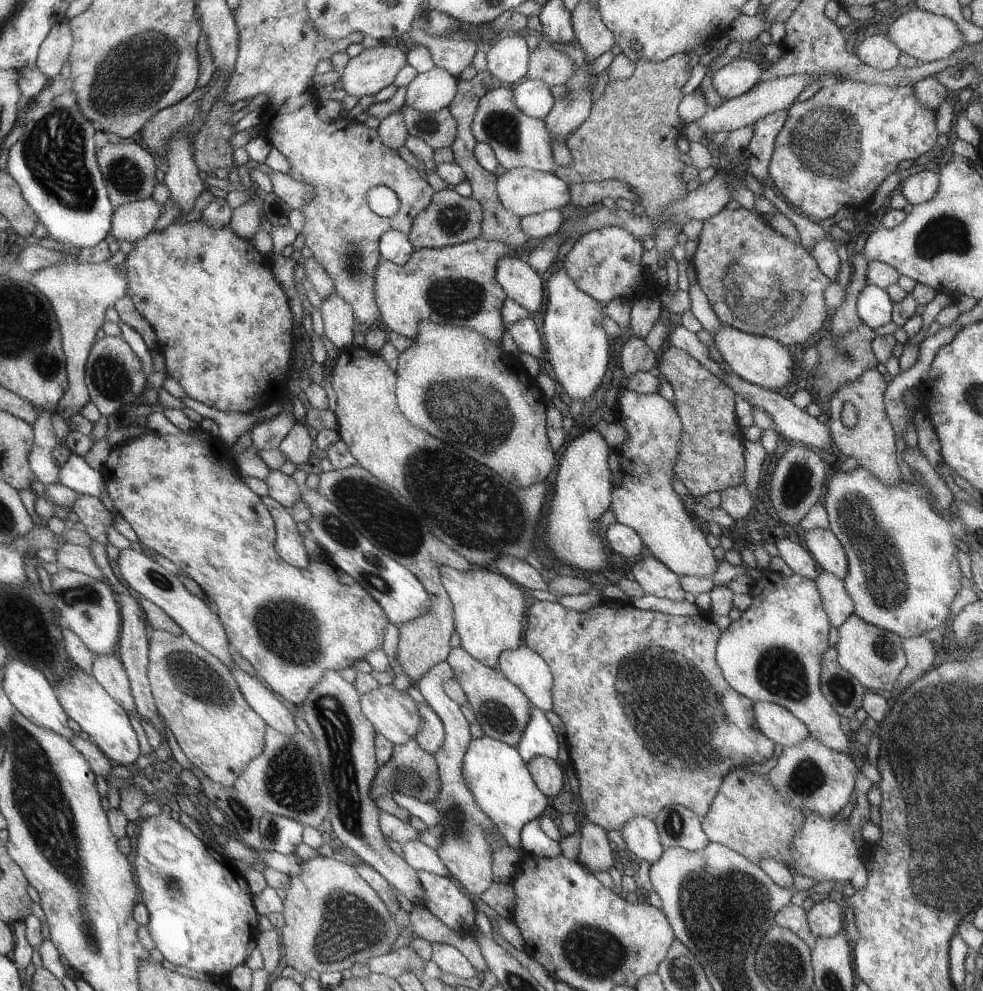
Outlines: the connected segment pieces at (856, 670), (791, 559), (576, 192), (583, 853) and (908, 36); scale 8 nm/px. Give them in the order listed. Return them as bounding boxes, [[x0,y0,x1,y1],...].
[[834,613,907,691],[773,532,818,581],[568,181,638,208],[578,822,615,873],[885,9,966,63]]

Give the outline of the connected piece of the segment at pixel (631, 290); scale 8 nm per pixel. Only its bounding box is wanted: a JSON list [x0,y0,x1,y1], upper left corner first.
[562,226,661,305]

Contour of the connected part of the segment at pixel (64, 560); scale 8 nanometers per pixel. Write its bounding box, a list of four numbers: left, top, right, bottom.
[56,543,106,581]

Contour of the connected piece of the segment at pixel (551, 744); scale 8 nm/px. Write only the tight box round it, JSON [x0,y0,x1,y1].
[515,706,558,766]

